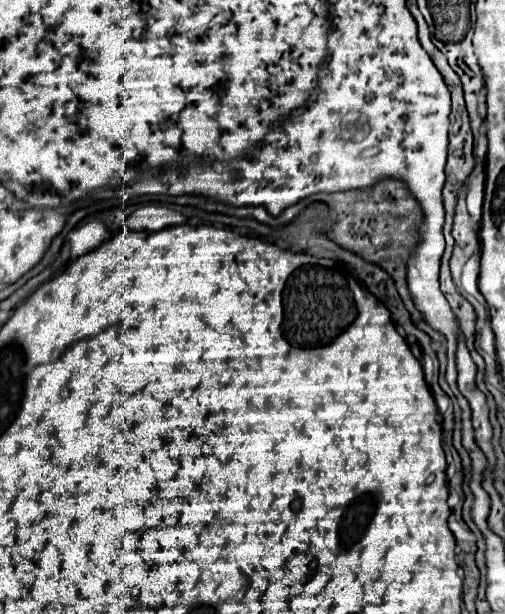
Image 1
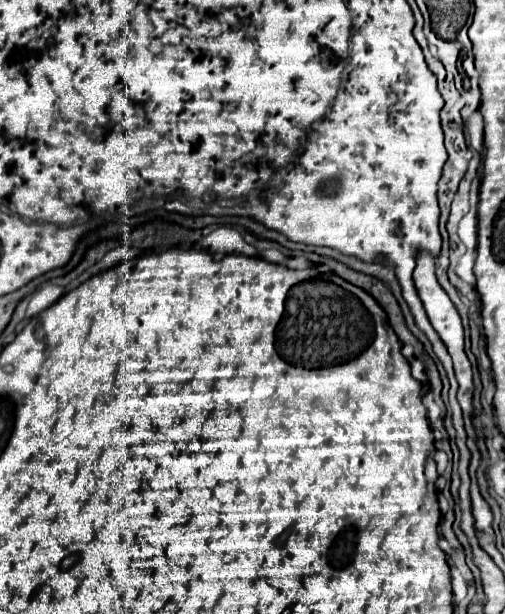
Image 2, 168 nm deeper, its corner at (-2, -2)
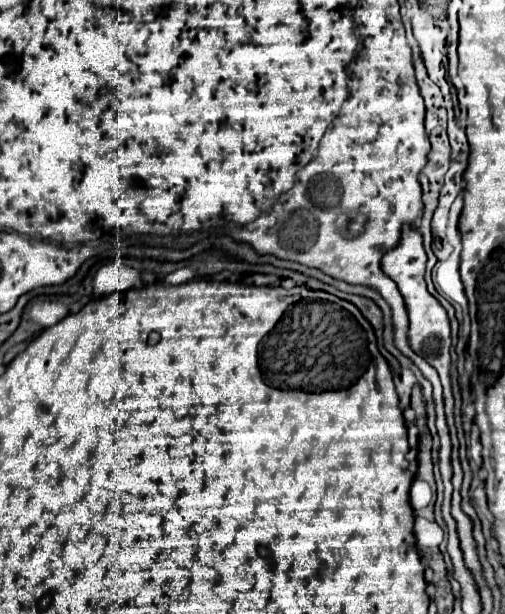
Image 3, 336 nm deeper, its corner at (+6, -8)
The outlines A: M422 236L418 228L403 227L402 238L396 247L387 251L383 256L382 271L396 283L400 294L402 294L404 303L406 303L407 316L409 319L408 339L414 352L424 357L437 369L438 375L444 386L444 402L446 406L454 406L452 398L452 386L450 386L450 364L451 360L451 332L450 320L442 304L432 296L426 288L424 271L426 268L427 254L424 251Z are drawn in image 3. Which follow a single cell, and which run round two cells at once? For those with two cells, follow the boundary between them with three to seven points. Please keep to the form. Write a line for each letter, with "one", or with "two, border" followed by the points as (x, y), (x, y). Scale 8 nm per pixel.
A: one

